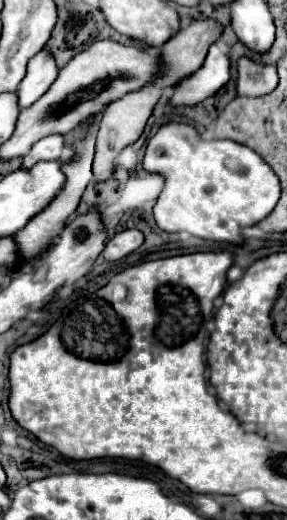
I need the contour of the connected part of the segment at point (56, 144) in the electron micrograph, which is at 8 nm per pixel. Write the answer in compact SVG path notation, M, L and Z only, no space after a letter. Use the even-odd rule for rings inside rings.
M48 135L44 139L40 139L38 143L34 143L34 147L30 149L30 153L24 157L24 169L30 169L34 163L42 161L54 161L60 159L66 147L66 139L64 135Z

